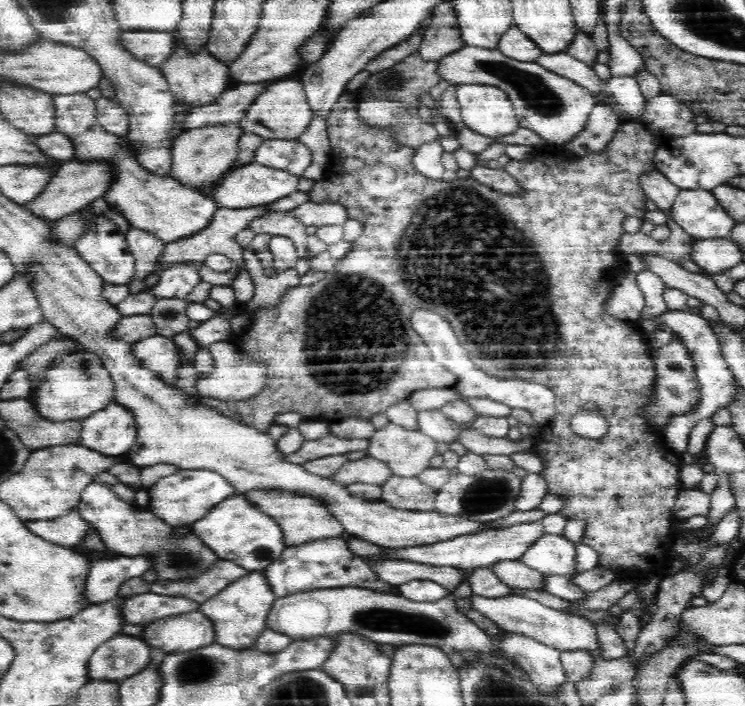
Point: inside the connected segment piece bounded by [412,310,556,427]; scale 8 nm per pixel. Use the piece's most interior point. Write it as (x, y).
(539, 400)

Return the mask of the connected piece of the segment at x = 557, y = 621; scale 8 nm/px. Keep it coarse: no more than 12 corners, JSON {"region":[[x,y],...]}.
{"region":[[526,595],[469,596],[509,633],[597,657],[594,623]]}

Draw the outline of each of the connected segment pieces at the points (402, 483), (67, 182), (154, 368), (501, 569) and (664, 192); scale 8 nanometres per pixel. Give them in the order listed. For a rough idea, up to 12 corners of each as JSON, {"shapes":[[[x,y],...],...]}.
{"shapes":[[[390,475],[380,500],[398,510],[433,510],[438,490]],[[111,160],[64,161],[25,208],[57,221],[118,178]],[[170,337],[132,343],[132,353],[166,384],[174,385],[182,353]],[[520,560],[489,569],[508,586],[543,590],[544,575]],[[653,169],[639,183],[658,211],[671,211],[678,186]]]}

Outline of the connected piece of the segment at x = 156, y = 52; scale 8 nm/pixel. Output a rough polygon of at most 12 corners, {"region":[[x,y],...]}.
{"region":[[124,30],[126,52],[160,67],[177,43],[173,32]]}

